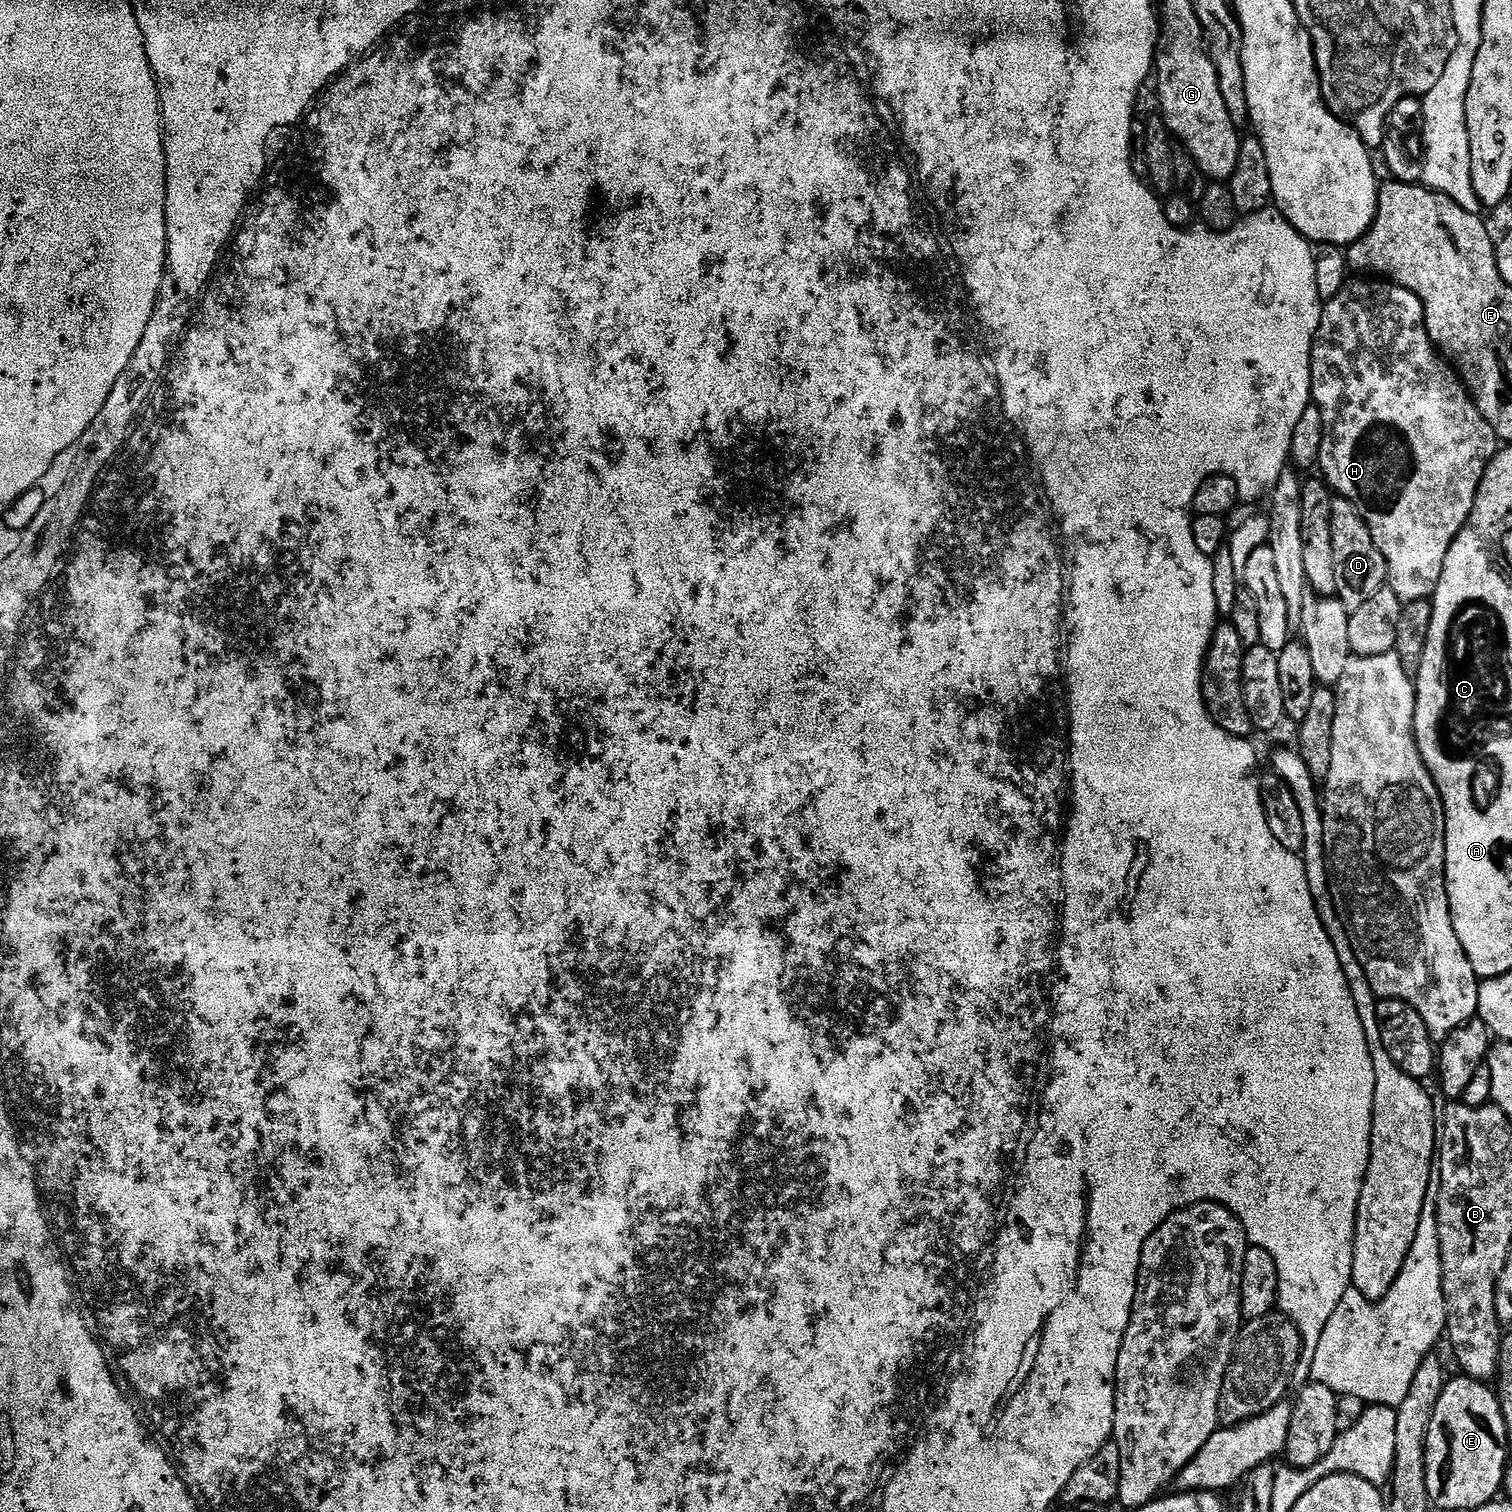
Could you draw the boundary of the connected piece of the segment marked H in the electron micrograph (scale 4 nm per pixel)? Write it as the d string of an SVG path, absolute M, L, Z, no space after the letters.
M1368 278L1349 279L1348 283L1342 286L1340 293L1323 305L1320 325L1312 343L1312 404L1319 408L1324 423L1318 472L1324 483L1339 499L1350 501L1358 510L1358 514L1362 514L1370 530L1370 538L1374 538L1374 546L1378 546L1378 550L1382 550L1386 558L1388 567L1386 587L1394 590L1400 603L1405 605L1427 600L1436 593L1438 578L1442 578L1442 566L1446 562L1446 554L1454 538L1470 518L1484 472L1489 462L1496 457L1498 437L1490 422L1486 422L1486 418L1482 418L1482 414L1476 409L1476 401L1468 395L1468 389L1464 387L1464 381L1460 379L1456 369L1432 345L1432 339L1428 337L1424 325L1424 303L1402 286L1385 282L1380 278L1364 279Z

